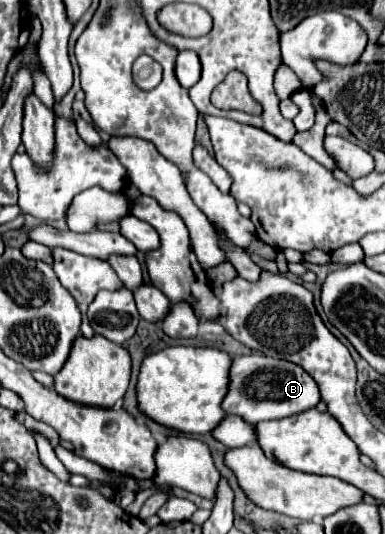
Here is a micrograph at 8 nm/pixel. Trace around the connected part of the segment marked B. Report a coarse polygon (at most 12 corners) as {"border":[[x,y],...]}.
{"border":[[267,355],[235,357],[221,403],[247,423],[319,401],[315,379]]}

